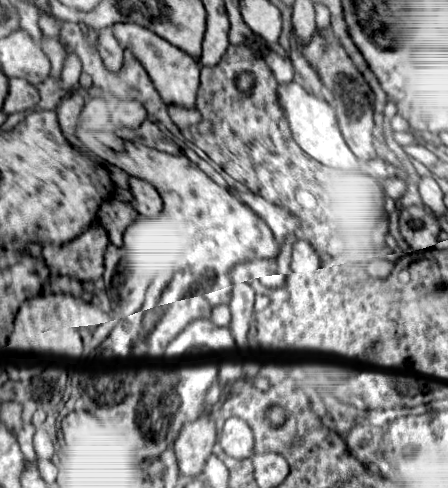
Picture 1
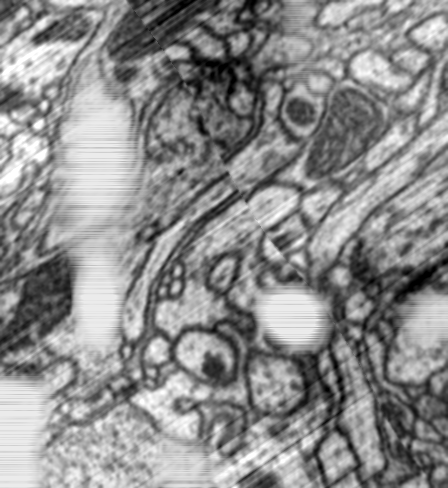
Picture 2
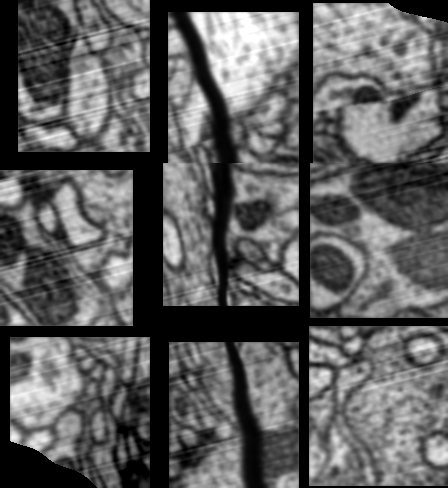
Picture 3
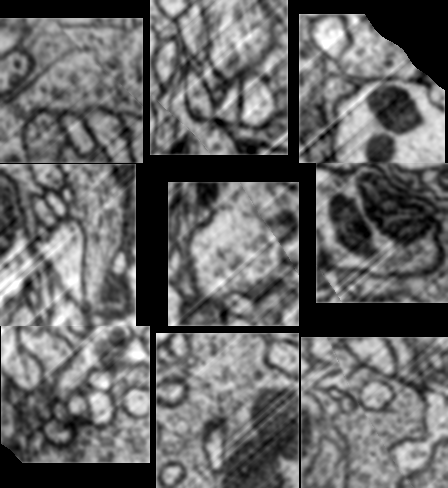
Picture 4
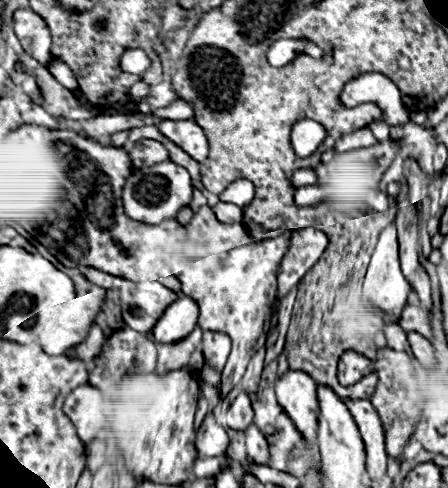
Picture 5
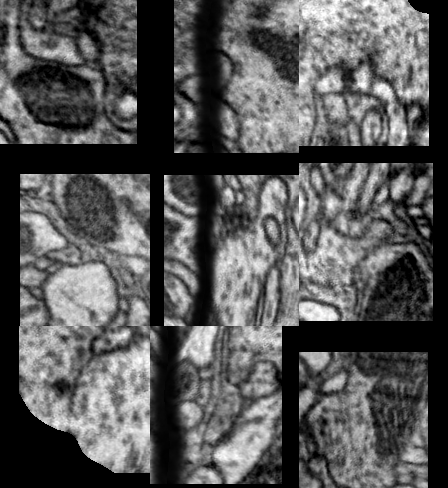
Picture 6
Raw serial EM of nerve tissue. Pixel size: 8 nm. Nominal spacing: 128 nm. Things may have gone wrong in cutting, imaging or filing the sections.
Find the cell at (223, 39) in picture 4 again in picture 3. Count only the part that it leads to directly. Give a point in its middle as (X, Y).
(229, 48)

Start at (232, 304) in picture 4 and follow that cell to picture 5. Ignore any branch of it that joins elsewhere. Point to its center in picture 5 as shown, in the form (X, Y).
(227, 212)

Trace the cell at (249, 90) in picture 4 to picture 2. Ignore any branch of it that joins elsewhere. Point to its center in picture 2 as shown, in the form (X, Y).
(292, 236)

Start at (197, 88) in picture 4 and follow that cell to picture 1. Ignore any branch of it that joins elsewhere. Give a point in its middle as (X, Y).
(147, 203)

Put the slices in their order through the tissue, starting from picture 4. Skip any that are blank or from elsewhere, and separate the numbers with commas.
4, 5, 1, 3, 6, 2

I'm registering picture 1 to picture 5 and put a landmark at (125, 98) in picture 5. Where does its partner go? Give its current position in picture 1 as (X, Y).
(240, 390)

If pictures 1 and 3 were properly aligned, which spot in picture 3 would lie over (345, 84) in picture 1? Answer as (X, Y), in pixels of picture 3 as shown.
(52, 285)

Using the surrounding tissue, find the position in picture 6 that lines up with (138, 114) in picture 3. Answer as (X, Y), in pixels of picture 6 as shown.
(209, 390)

